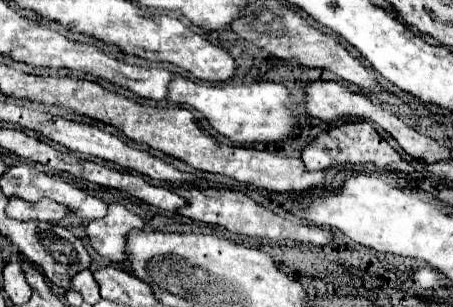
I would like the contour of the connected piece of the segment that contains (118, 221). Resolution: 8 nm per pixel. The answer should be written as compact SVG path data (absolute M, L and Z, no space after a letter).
M109 204L105 218L89 222L85 232L89 244L99 256L103 256L109 262L121 264L123 260L127 260L127 252L125 252L127 232L133 228L141 230L143 226L145 222L137 214L129 212L125 206Z

